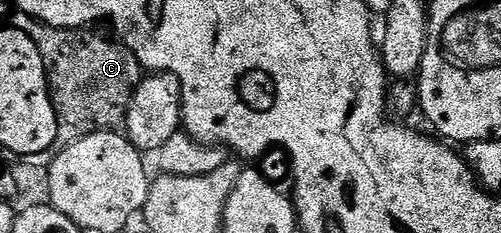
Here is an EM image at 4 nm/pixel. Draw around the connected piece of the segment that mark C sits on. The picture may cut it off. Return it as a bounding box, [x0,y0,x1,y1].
[27,22,143,149]

